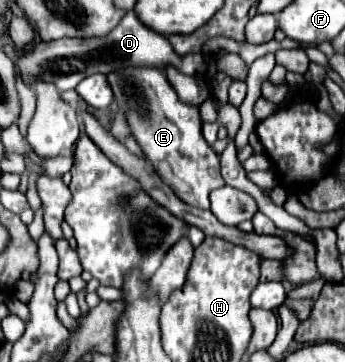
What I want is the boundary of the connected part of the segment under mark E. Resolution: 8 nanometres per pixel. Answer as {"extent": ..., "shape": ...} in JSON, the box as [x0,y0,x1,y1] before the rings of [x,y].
{"extent":[109,68,225,210],"shape":[[[127,68],[127,72],[109,74],[119,112],[127,118],[131,134],[141,144],[147,160],[163,182],[167,182],[183,202],[209,210],[209,194],[225,182],[219,172],[219,156],[201,134],[199,108],[181,102],[157,68]]]}

